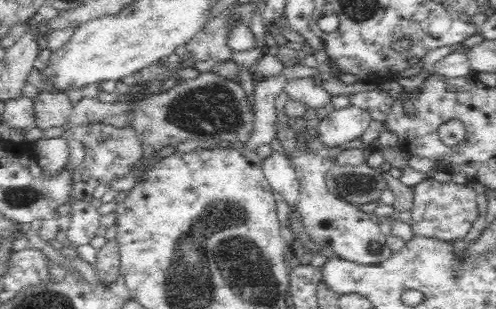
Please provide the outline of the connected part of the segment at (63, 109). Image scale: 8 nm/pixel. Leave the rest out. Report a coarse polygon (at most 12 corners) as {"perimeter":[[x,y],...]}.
{"perimeter":[[65,92],[33,97],[39,129],[61,127],[74,105]]}

